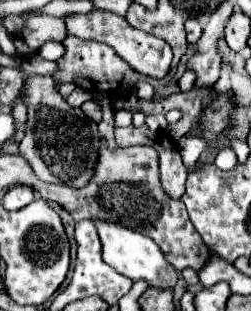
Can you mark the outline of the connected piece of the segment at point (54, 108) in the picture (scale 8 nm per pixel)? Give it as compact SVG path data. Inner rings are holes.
M27 76L21 88L21 100L27 106L27 126L25 138L19 144L19 152L29 160L33 172L51 184L65 184L81 188L91 182L99 158L101 136L97 124L85 116L81 108L71 108L61 94L55 90L55 80L51 76Z

